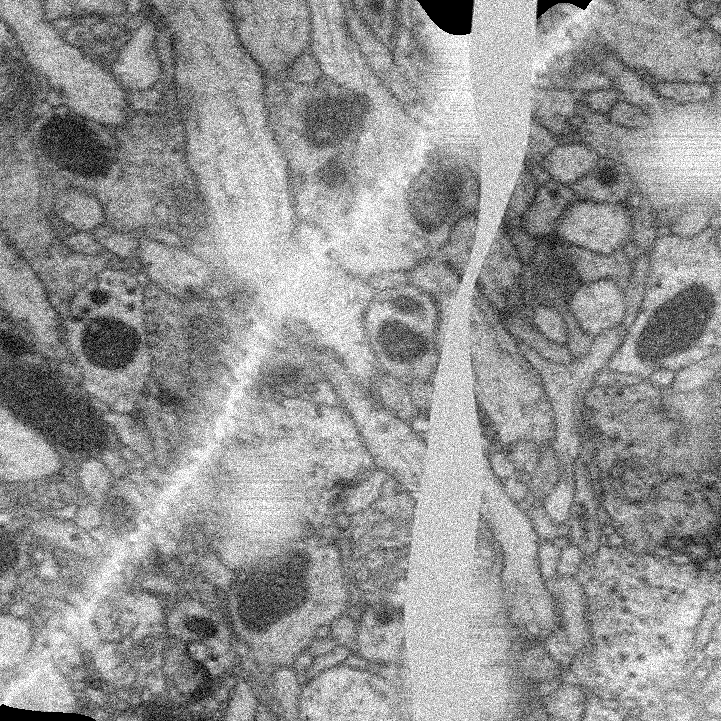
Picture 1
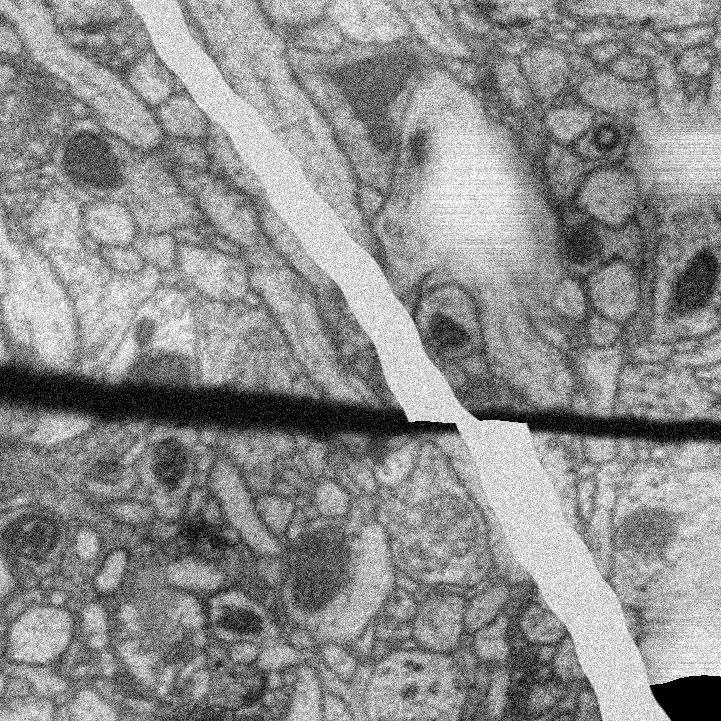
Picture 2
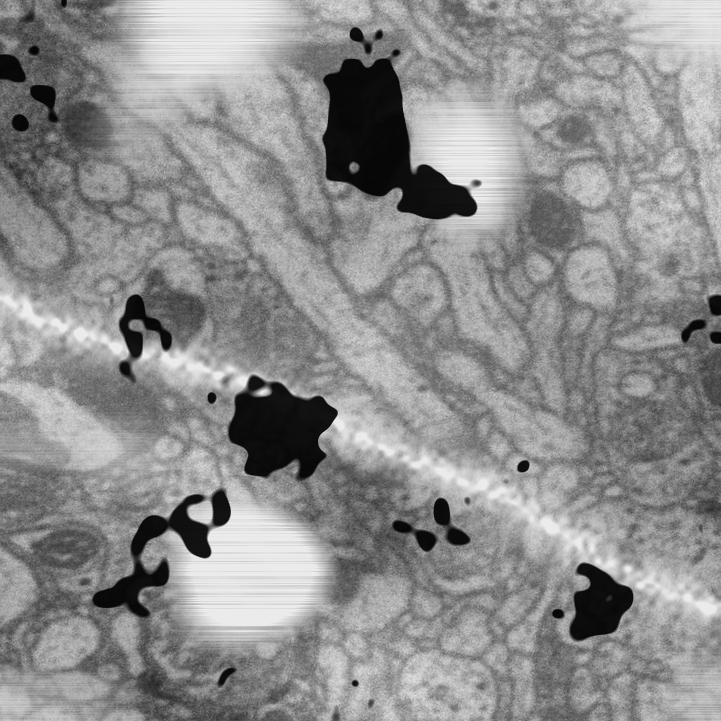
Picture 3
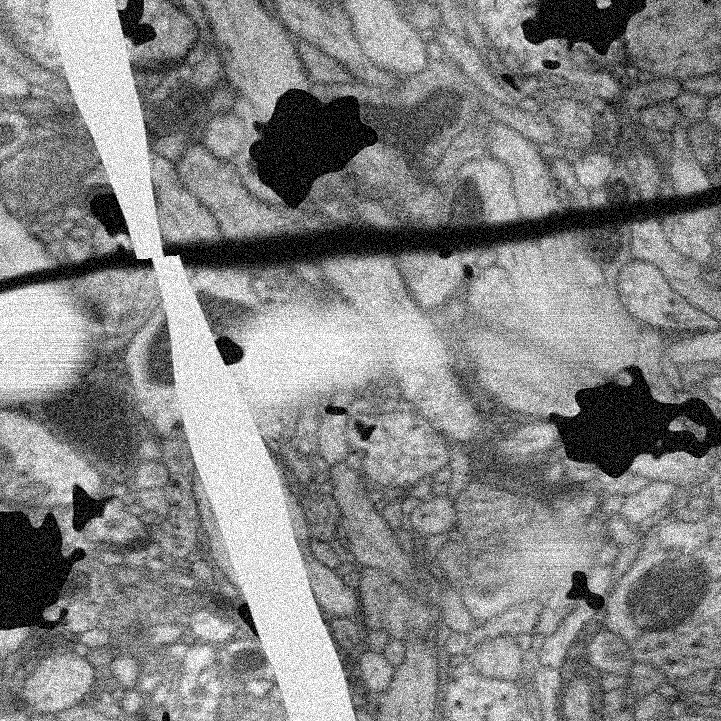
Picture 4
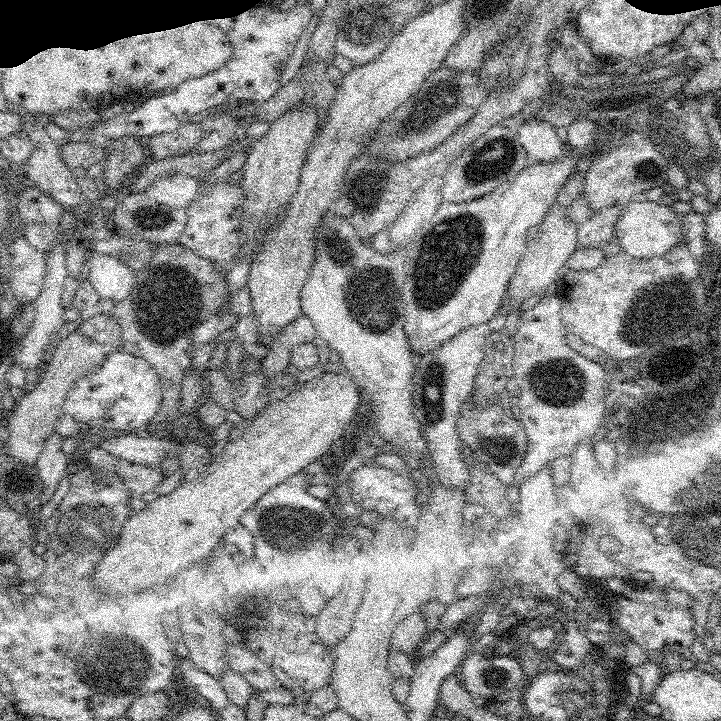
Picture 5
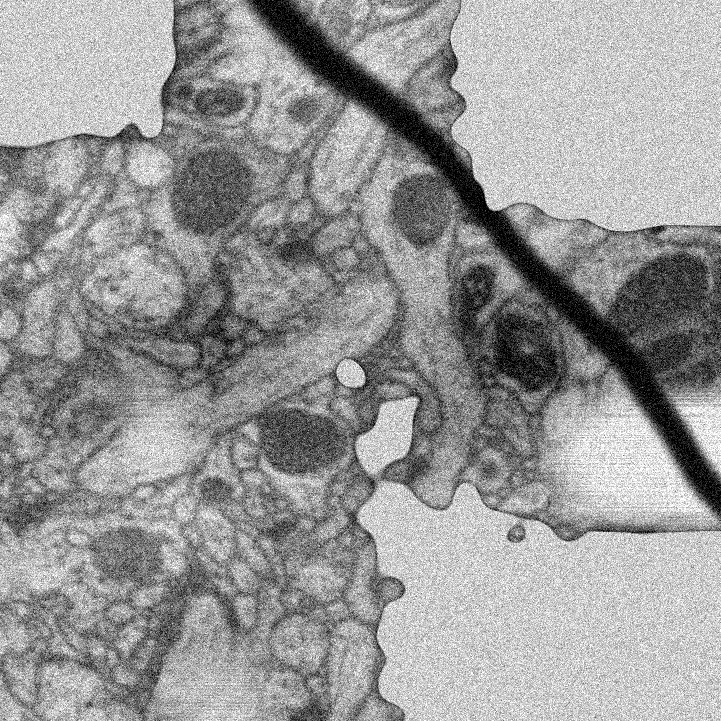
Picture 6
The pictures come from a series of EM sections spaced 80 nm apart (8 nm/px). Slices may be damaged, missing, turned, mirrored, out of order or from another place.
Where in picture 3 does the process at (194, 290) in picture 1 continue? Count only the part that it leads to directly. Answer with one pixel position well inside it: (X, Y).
(217, 234)

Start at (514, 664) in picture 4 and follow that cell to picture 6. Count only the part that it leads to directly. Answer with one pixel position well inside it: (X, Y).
(296, 640)

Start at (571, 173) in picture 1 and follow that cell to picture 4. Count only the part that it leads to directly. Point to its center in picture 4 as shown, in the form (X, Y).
(594, 171)

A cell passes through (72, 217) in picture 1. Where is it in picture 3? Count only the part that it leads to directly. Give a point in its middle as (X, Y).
(101, 182)

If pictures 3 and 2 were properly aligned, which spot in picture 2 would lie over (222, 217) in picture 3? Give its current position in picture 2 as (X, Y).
(214, 249)

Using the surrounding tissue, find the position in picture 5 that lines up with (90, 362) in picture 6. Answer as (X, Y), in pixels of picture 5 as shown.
(80, 470)

